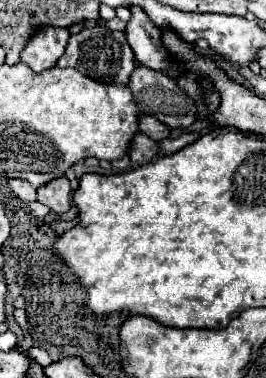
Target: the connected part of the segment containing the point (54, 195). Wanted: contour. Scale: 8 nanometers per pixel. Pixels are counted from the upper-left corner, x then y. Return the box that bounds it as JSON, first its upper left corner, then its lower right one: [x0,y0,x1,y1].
[37,176,69,214]

